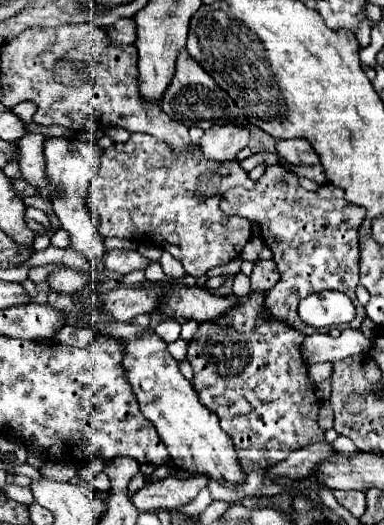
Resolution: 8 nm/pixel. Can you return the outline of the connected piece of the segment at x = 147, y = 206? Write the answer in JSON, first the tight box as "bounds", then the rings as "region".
{"bounds":[87,133,253,277],"region":[[[133,133],[127,143],[115,143],[105,149],[99,169],[101,171],[89,185],[87,205],[91,213],[101,219],[99,233],[103,233],[103,237],[143,237],[143,241],[155,241],[165,251],[169,251],[193,277],[203,277],[211,267],[225,265],[231,259],[239,257],[251,237],[251,221],[245,221],[243,217],[229,217],[219,209],[221,195],[227,189],[237,185],[253,189],[253,181],[237,161],[209,161],[199,149],[195,149],[193,153],[175,155],[163,141],[151,135]]]}

